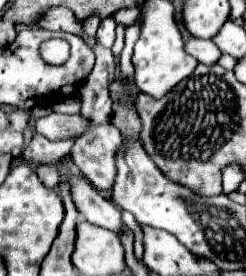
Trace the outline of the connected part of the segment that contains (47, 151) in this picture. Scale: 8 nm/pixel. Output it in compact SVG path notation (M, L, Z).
M34 134L28 148L22 152L24 160L32 164L52 164L66 156L72 148L72 142L48 142L48 138Z

